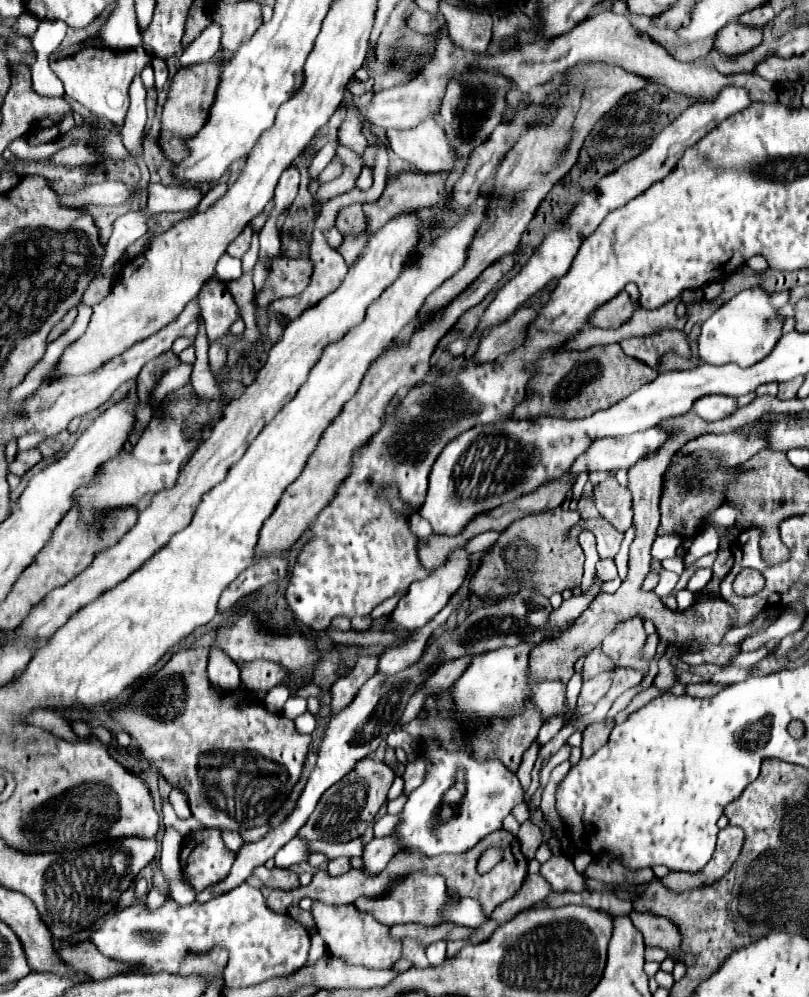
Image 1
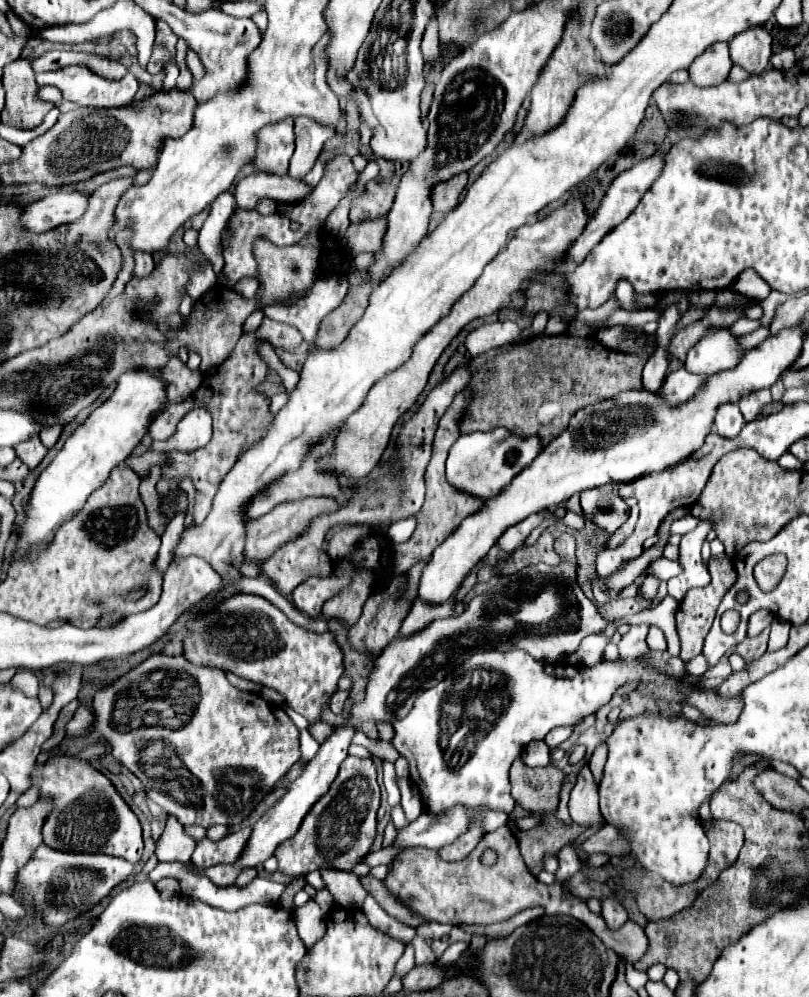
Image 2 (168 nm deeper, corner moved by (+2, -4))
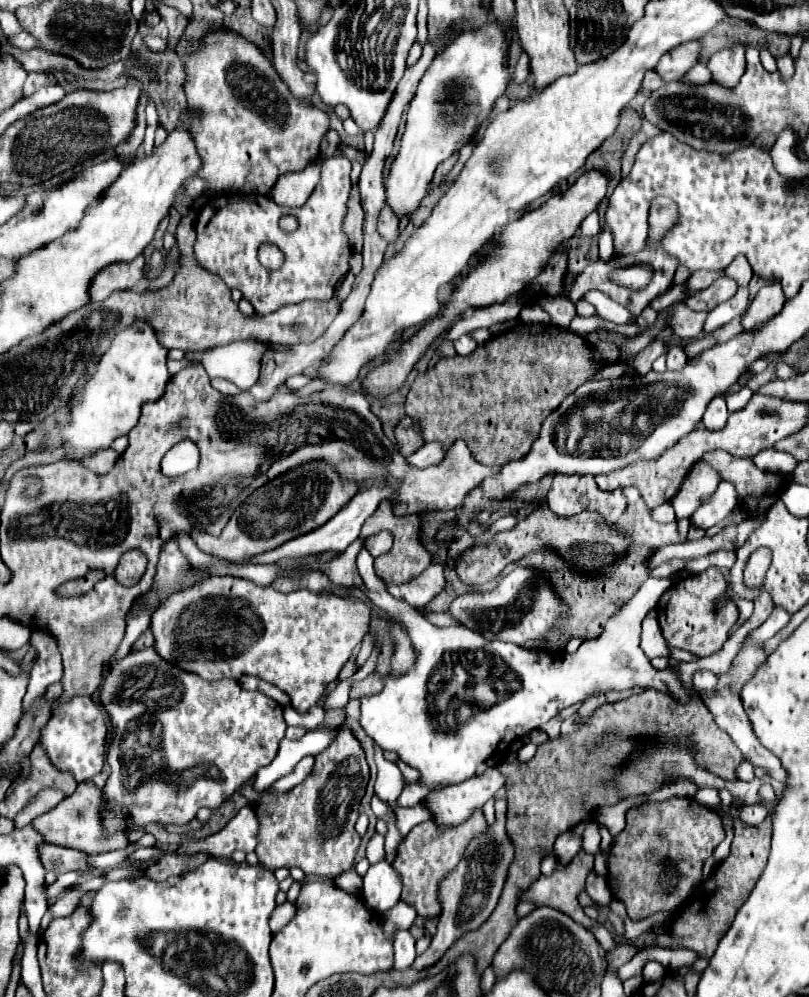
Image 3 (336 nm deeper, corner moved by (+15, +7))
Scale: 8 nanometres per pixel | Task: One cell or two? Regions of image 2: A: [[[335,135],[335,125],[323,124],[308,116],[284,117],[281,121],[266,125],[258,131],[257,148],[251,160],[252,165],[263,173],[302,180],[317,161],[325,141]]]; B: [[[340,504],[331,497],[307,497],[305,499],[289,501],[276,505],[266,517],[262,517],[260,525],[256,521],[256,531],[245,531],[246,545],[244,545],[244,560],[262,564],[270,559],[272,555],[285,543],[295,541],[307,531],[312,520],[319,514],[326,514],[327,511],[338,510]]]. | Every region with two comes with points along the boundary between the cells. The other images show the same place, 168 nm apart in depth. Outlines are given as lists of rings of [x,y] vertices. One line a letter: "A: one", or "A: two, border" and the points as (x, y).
A: two, border (294, 118), (293, 130), (295, 139), (293, 153), (288, 162), (287, 172), (289, 175)
B: one

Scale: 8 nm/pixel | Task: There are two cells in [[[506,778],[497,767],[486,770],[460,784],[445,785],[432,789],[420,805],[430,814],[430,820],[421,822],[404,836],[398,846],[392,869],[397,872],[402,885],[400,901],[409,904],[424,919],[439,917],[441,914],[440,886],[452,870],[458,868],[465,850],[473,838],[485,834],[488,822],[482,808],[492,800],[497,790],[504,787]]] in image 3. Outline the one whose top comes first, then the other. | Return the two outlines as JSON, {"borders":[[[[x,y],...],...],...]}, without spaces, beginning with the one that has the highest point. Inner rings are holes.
{"borders":[[[[494,767],[460,784],[445,785],[438,787],[438,789],[432,789],[421,800],[420,805],[430,814],[430,821],[434,822],[434,826],[438,828],[438,831],[444,832],[446,829],[460,826],[473,815],[475,810],[482,809],[488,800],[493,799],[497,790],[504,787],[504,782],[506,782],[506,778],[500,774],[497,767]]],[[[482,809],[475,810],[460,826],[454,826],[453,829],[446,829],[444,832],[439,832],[434,822],[430,820],[413,827],[399,844],[397,855],[392,862],[392,869],[397,872],[402,885],[400,901],[409,904],[409,907],[413,907],[424,919],[439,917],[442,910],[440,900],[442,881],[452,873],[452,870],[458,868],[473,838],[485,834],[486,830],[488,822]]]]}

